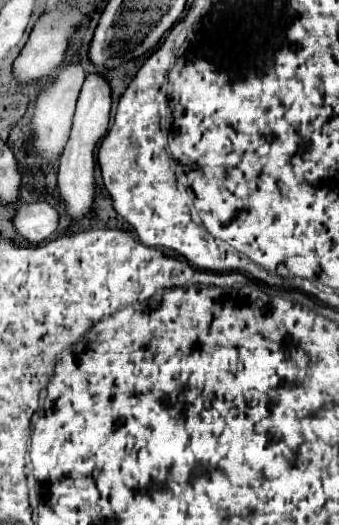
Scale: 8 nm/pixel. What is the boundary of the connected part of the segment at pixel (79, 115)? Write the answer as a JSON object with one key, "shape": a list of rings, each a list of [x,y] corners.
{"shape":[[[92,73],[86,77],[72,123],[70,139],[64,147],[64,153],[60,155],[60,171],[58,171],[58,187],[60,195],[66,203],[70,219],[82,219],[88,215],[94,203],[94,149],[98,141],[106,135],[110,121],[110,85],[104,77]]]}

